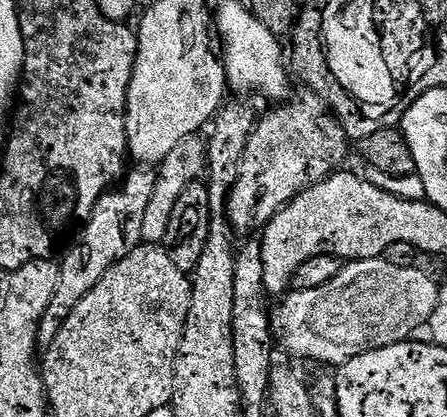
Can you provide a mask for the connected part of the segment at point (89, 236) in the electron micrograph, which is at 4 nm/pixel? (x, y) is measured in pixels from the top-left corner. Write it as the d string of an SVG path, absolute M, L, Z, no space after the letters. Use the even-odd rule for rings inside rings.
M150 169L134 170L138 171L127 170L117 186L98 198L89 219L65 248L58 263L56 293L52 293L52 301L48 301L48 309L44 309L44 317L38 326L39 348L48 348L52 341L56 341L56 333L60 333L62 323L68 321L68 317L72 317L72 309L76 309L76 305L80 305L96 285L100 285L100 277L142 243L140 229L144 225L144 213L148 209L152 189L156 189L156 174Z

